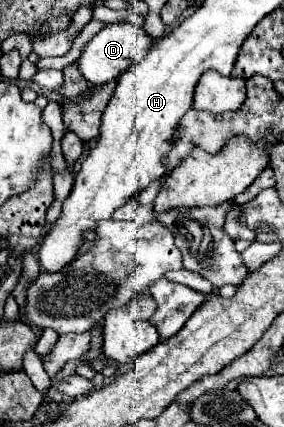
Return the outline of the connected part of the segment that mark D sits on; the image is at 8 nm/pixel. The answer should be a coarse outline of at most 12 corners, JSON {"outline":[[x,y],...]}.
{"outline":[[133,23],[107,25],[81,51],[93,85],[119,77],[155,39]]}

